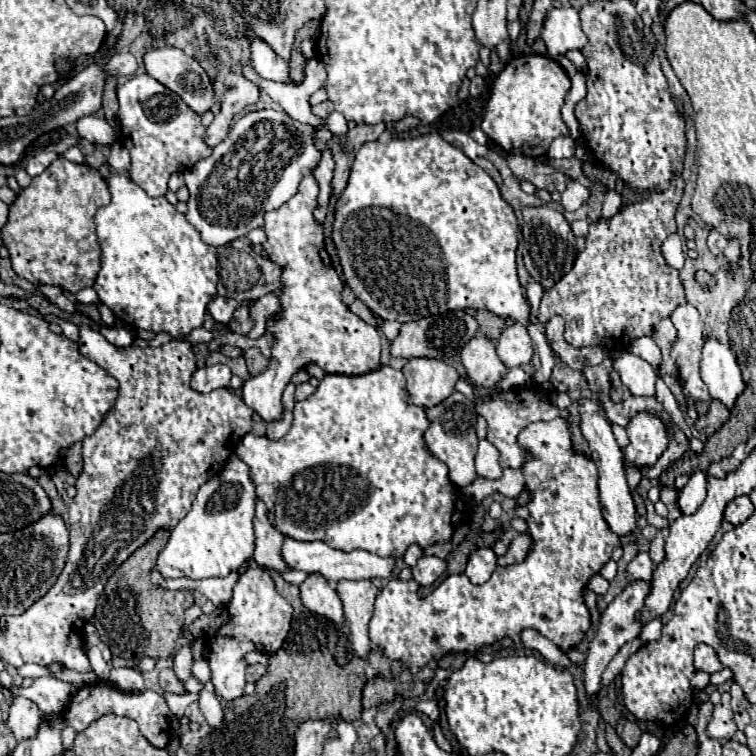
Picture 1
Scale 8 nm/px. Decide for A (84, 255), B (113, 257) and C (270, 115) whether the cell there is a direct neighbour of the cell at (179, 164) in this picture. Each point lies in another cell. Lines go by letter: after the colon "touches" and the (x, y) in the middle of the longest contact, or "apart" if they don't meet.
A: apart
B: touches (142, 187)
C: touches (198, 160)

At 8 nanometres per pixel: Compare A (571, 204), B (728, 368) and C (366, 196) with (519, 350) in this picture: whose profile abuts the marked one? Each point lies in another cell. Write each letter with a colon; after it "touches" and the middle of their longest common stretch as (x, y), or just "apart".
A: apart
B: apart
C: touches (521, 324)

